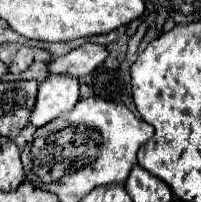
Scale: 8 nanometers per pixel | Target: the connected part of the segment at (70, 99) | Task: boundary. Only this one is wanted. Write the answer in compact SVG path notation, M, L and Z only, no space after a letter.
M48 75L38 89L36 107L30 119L32 125L42 127L58 115L70 113L80 99L78 87L78 79L74 79L72 75Z

